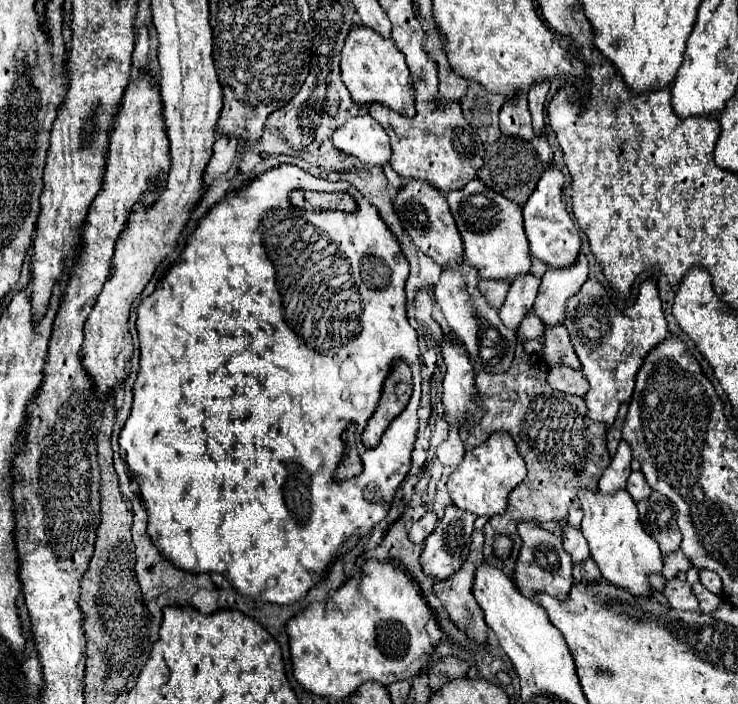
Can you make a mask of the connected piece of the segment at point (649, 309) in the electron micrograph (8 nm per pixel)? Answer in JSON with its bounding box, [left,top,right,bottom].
[566,280,666,428]

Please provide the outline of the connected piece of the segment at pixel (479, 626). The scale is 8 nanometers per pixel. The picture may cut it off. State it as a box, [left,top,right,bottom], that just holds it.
[434,530,488,646]

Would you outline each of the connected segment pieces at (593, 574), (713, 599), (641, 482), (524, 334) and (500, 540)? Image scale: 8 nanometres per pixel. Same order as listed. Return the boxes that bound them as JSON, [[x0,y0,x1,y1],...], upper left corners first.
[[574,558,602,582],[692,582,722,614],[626,472,652,502],[518,312,544,340],[494,534,512,560]]

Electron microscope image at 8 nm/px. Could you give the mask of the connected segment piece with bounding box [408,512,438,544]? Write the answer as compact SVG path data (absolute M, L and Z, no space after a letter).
M426 512L418 522L414 522L412 524L412 528L410 528L410 540L412 542L416 542L416 544L422 544L424 540L426 540L426 536L434 530L434 526L436 526L436 514L434 512Z

